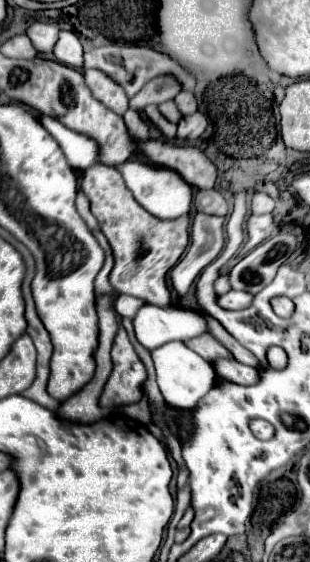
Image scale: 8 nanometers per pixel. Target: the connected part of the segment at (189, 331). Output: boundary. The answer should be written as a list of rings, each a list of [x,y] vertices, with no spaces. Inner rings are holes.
[[[144,303],[132,323],[136,339],[148,351],[168,341],[188,341],[208,333],[206,319],[198,311],[180,305],[158,307],[152,303]]]

